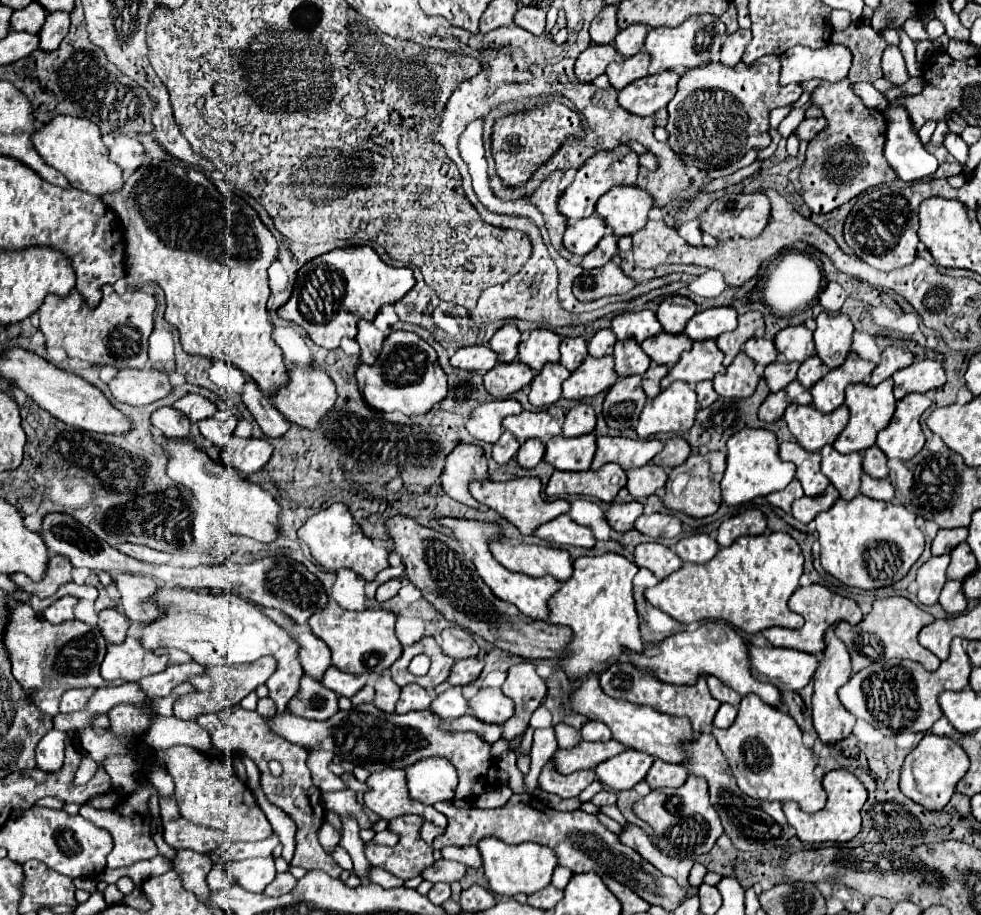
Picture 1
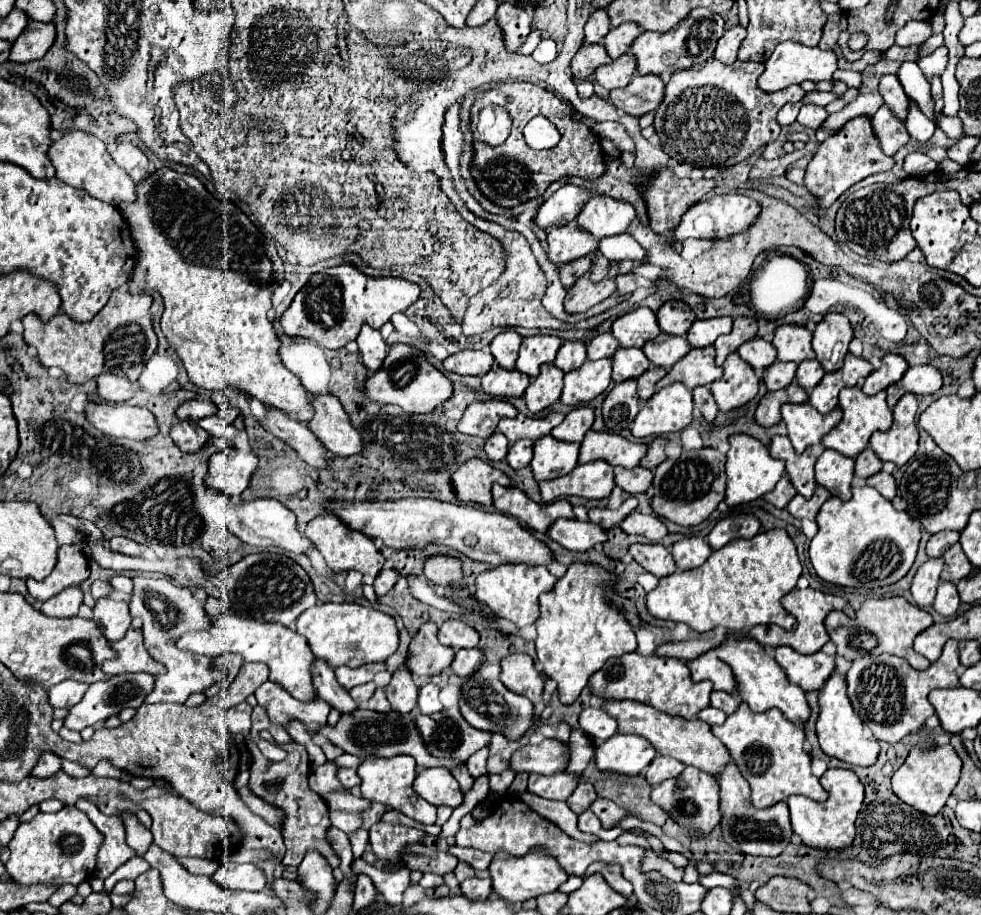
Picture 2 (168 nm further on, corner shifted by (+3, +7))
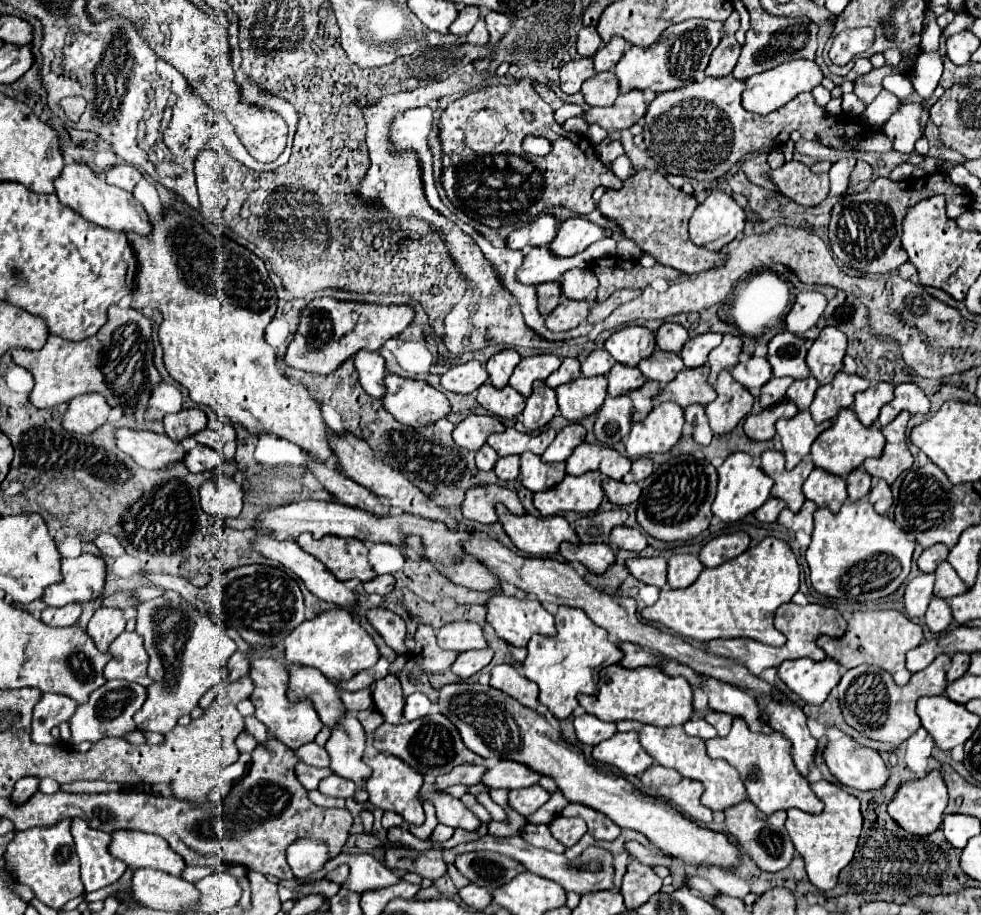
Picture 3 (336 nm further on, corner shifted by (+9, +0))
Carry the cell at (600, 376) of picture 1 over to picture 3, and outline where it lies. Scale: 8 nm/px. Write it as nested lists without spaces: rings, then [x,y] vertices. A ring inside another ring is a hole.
[[[581,376],[557,388],[559,412],[569,422],[579,422],[581,418],[597,412],[605,396],[607,396],[607,376],[593,376],[593,378]]]

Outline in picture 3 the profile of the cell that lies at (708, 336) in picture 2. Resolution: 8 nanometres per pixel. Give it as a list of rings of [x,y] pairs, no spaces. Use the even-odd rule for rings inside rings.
[[[705,332],[705,334],[697,334],[693,338],[689,338],[681,350],[681,358],[685,362],[687,368],[697,368],[703,366],[707,362],[709,352],[721,344],[723,334],[715,334],[715,332]]]

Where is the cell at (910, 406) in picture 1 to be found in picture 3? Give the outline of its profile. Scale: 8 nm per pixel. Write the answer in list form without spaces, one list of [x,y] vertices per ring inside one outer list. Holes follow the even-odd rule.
[[[903,410],[889,426],[883,426],[883,434],[887,438],[887,444],[883,448],[883,454],[879,458],[867,458],[863,462],[863,468],[877,478],[883,478],[887,484],[893,484],[895,478],[909,470],[913,464],[913,456],[909,452],[909,442],[907,442],[907,420],[911,414]]]

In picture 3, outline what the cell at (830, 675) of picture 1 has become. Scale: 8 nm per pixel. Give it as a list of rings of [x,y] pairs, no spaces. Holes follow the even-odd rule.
[[[845,734],[841,740],[827,742],[823,750],[823,758],[831,770],[831,774],[845,786],[859,788],[859,790],[877,790],[887,782],[887,768],[879,752],[868,747],[855,748],[855,740]]]

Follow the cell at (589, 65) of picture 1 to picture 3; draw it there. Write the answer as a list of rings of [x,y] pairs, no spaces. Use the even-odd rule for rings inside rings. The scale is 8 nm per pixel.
[[[575,58],[571,62],[567,62],[561,68],[561,90],[565,94],[575,94],[581,90],[581,84],[589,78],[595,76],[595,68],[593,68],[593,60],[591,58]]]

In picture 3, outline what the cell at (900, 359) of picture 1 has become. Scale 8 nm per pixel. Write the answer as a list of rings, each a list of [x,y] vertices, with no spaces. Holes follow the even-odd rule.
[[[877,382],[877,384],[871,384],[865,392],[855,394],[853,410],[859,416],[859,420],[865,422],[865,426],[869,426],[877,420],[881,406],[887,404],[889,400],[893,400],[893,384]]]

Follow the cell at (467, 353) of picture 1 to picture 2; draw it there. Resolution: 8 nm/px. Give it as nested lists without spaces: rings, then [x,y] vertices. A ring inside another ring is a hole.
[[[461,351],[443,361],[443,367],[447,371],[453,371],[457,375],[485,375],[493,367],[495,359],[487,351]]]

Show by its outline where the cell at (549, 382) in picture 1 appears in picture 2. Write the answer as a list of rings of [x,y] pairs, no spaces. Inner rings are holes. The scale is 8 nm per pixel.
[[[553,363],[541,365],[541,373],[531,381],[525,391],[525,403],[533,415],[541,413],[543,409],[551,407],[559,401],[563,391],[563,371],[557,369]]]

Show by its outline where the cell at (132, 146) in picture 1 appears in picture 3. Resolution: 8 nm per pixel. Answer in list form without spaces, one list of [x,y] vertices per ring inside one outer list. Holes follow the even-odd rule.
[[[115,164],[105,172],[105,180],[113,186],[127,188],[129,192],[133,192],[135,184],[141,180],[141,172],[131,164]]]

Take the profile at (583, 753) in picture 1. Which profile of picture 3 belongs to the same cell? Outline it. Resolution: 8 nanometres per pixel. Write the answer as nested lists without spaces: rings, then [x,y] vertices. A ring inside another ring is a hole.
[[[499,760],[493,768],[489,768],[483,776],[483,784],[489,788],[525,788],[531,784],[537,784],[541,774],[531,770],[529,766],[513,760]]]

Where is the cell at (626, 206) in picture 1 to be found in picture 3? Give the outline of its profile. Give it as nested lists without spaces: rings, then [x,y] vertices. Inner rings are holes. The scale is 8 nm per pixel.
[[[573,216],[559,226],[557,238],[549,244],[549,248],[557,256],[573,256],[577,252],[583,252],[589,244],[607,236],[609,232],[603,226],[597,226],[581,216]]]

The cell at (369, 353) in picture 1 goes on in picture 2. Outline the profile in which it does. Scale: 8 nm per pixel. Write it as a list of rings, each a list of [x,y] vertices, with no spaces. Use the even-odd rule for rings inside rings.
[[[363,325],[357,337],[357,343],[359,343],[359,353],[363,357],[363,365],[367,367],[367,371],[369,373],[379,371],[383,367],[383,359],[387,357],[387,349],[389,349],[381,333],[371,329],[369,325]]]

